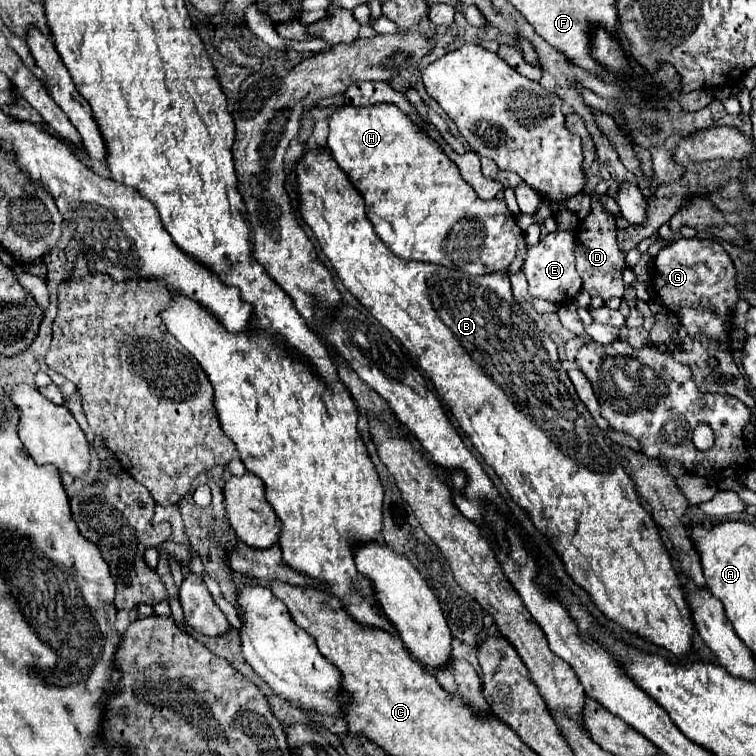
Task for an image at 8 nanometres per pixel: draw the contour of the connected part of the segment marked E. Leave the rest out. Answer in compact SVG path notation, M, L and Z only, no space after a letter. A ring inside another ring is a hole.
M562 210L562 212L558 212L558 220L560 220L560 230L542 238L538 246L528 248L522 272L528 278L530 294L534 298L562 304L562 302L572 302L580 294L582 282L580 282L580 276L576 272L576 258L574 258L576 246L574 246L574 236L570 234L570 228L576 224L578 218L570 210Z

